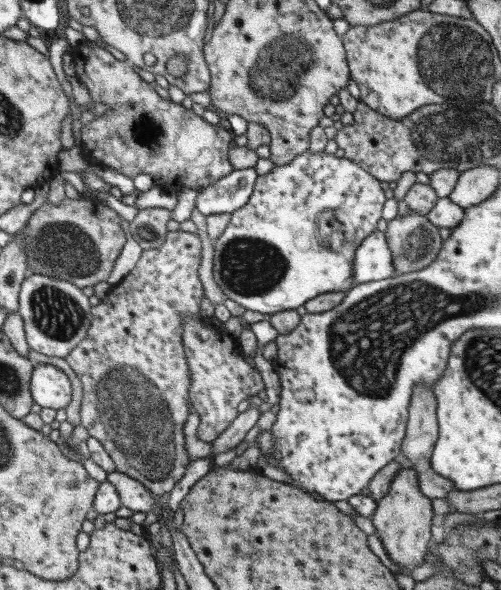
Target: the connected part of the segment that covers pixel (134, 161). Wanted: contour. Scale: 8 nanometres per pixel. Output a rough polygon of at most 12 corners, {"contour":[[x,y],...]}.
{"contour":[[95,42],[71,48],[104,117],[81,146],[130,178],[196,190],[232,138]]}

